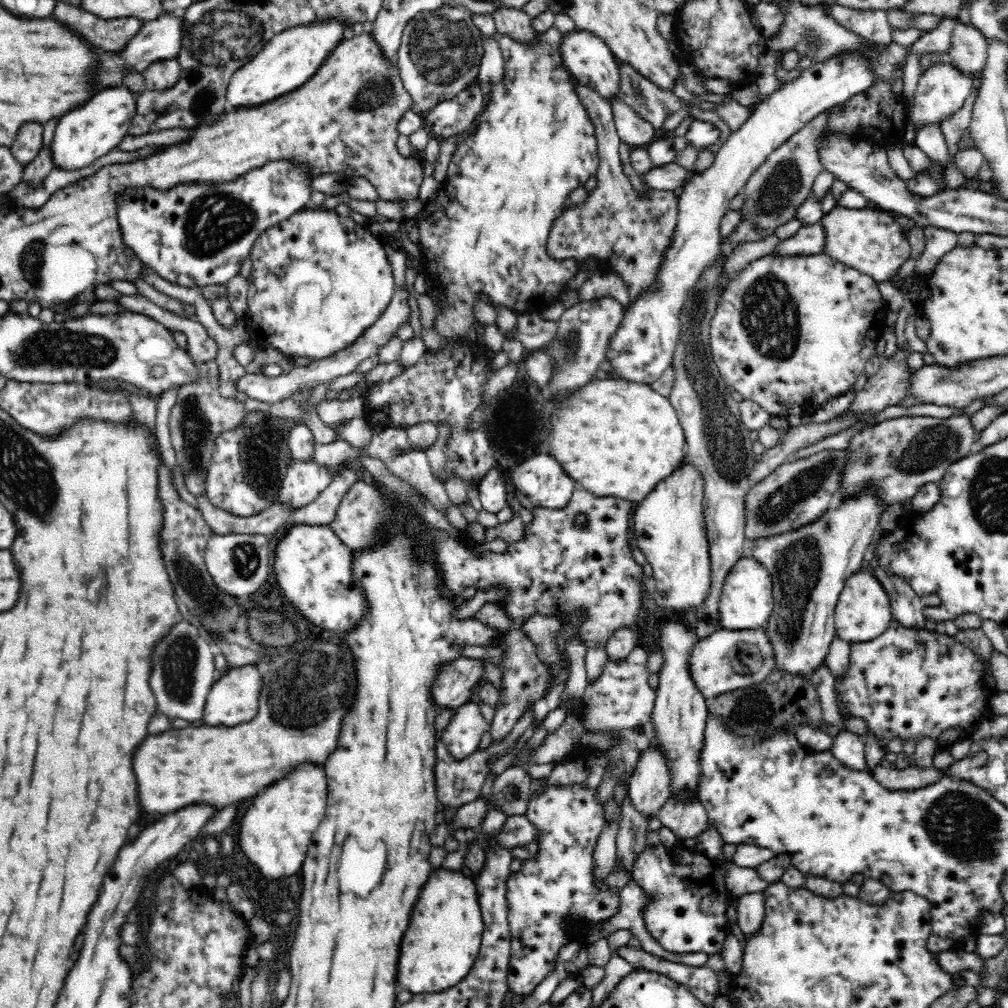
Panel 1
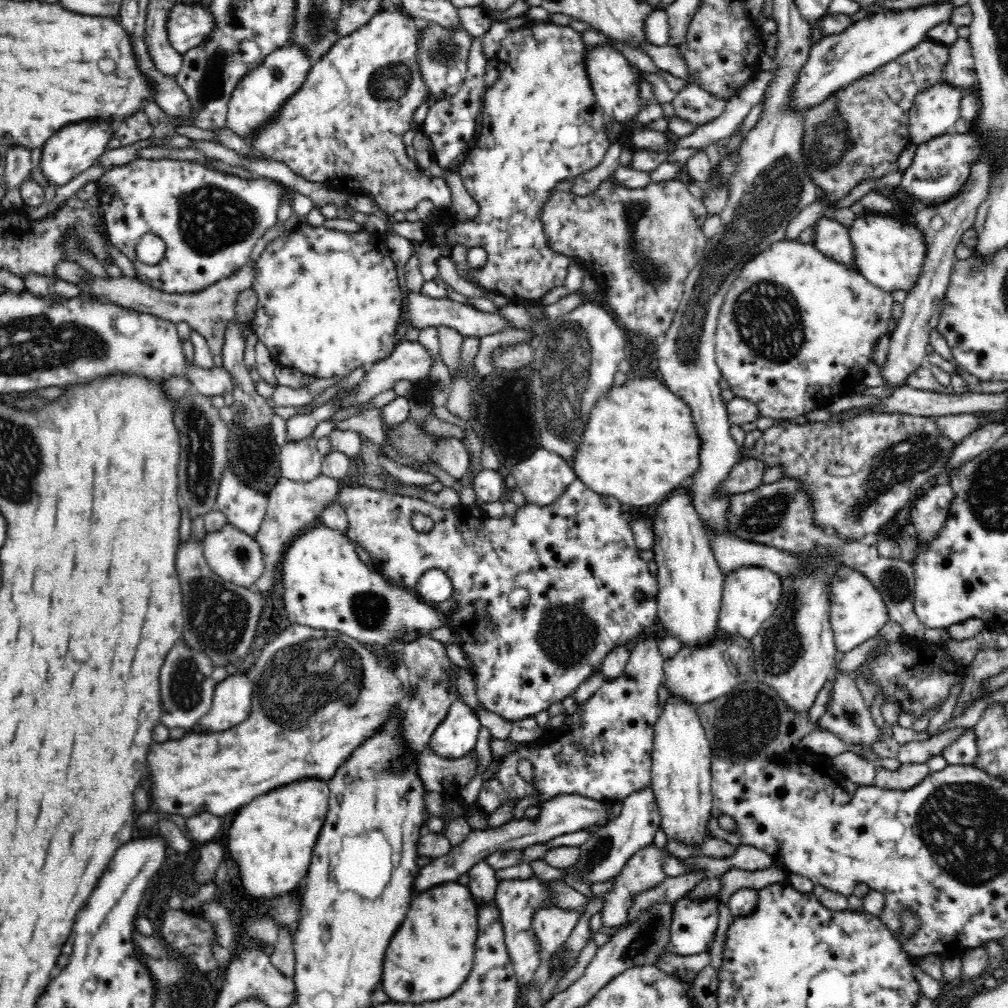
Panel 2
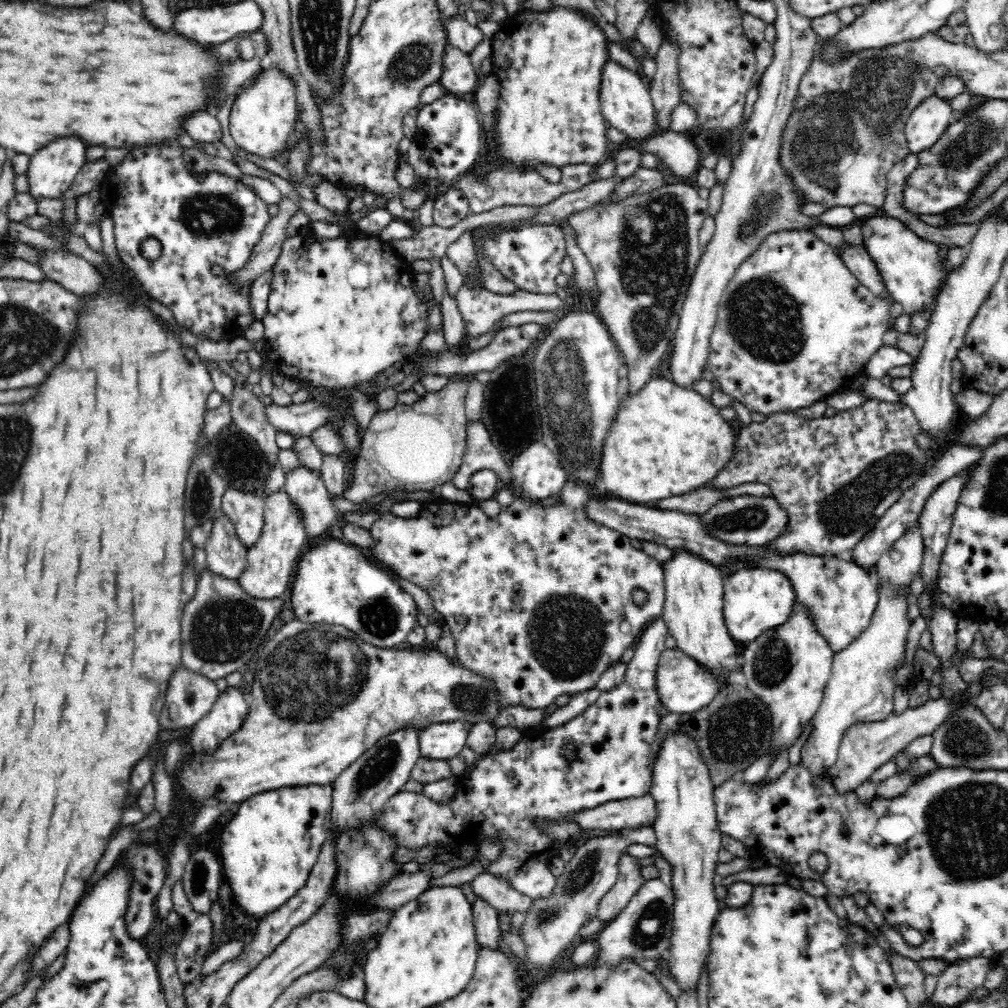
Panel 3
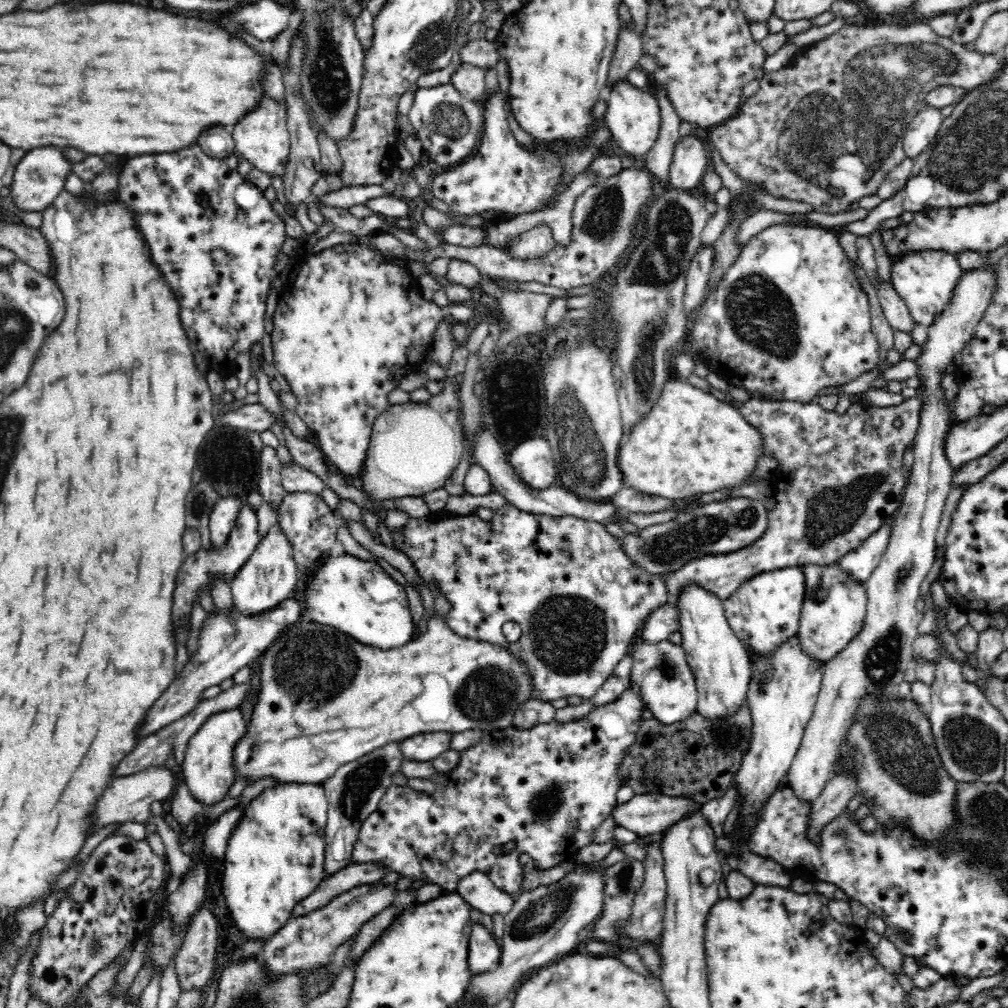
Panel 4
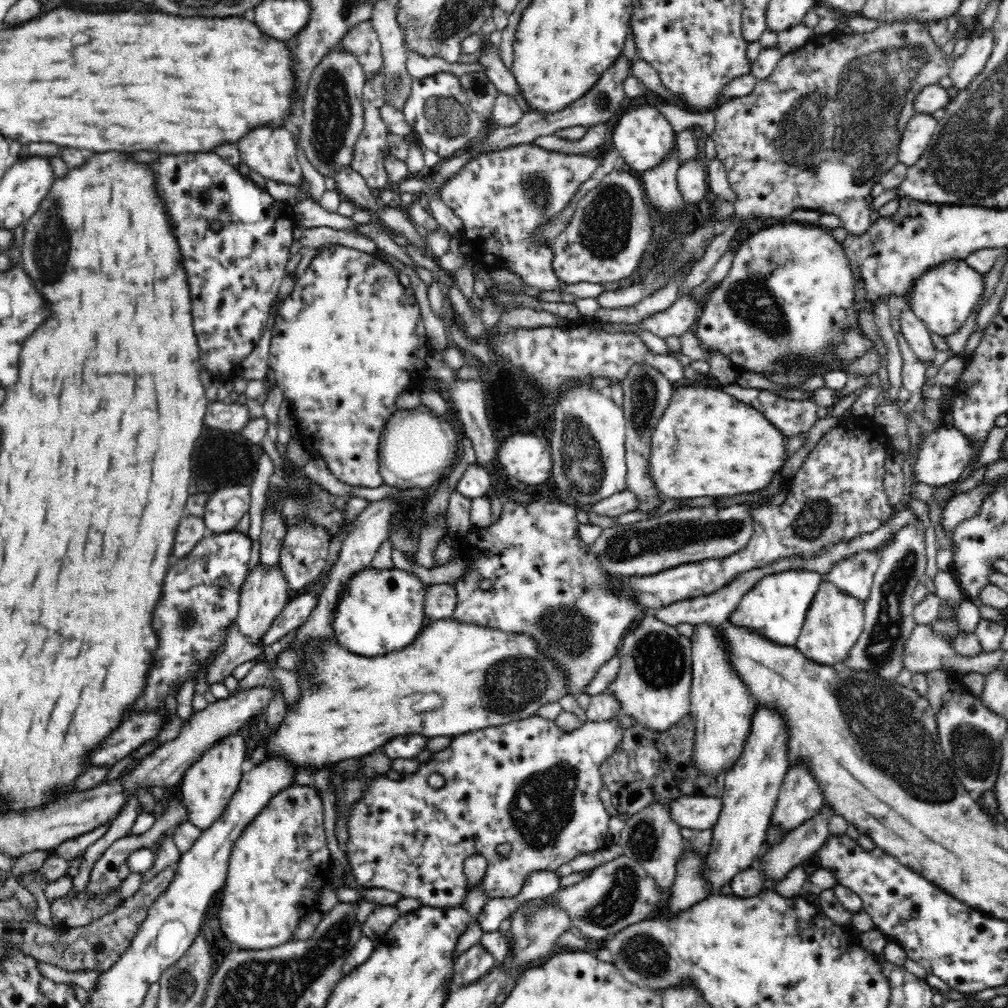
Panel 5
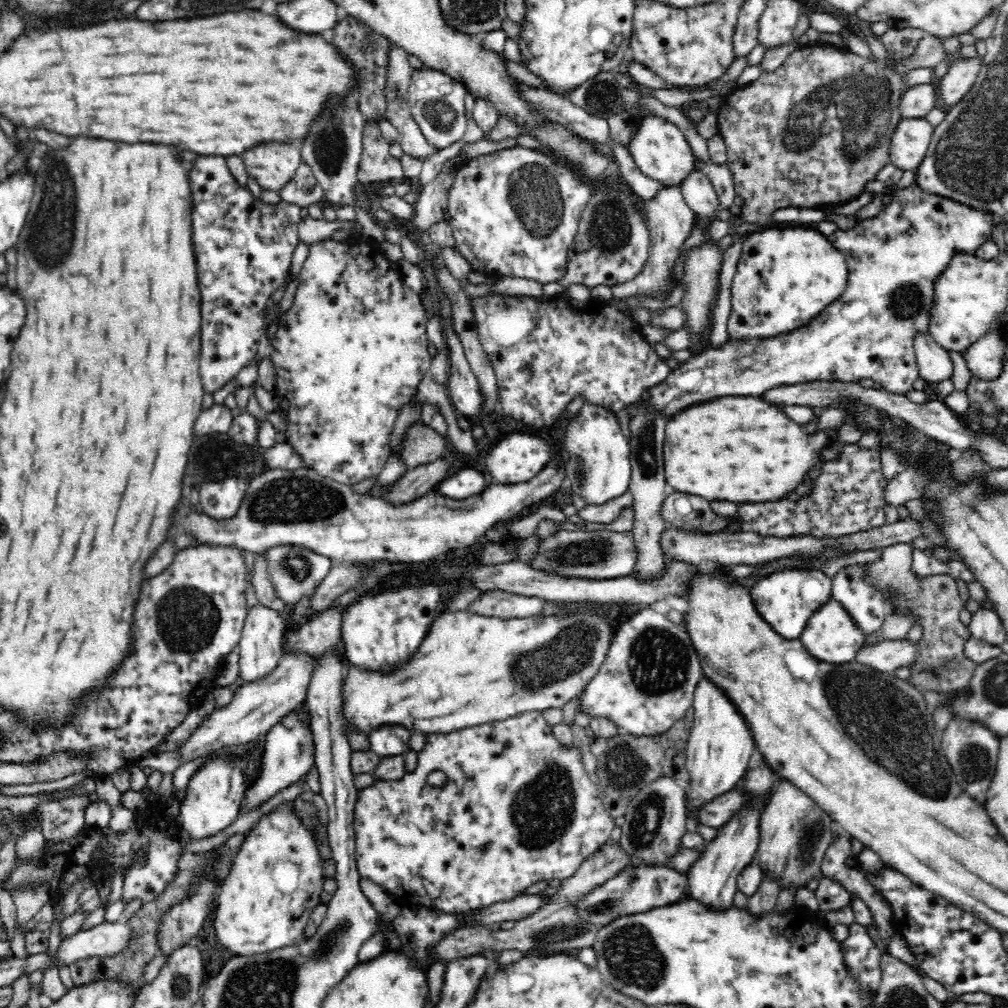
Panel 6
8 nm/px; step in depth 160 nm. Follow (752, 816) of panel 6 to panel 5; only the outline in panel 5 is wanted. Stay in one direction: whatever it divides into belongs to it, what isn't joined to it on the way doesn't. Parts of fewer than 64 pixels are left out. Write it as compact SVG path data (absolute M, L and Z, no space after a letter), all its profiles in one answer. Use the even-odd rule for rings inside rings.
M755 704L750 732L744 742L742 754L723 776L721 792L722 811L713 827L712 850L706 855L706 881L714 894L732 878L753 866L756 858L764 853L766 832L771 824L772 814L778 802L778 795L784 782L789 762L789 726L777 706Z

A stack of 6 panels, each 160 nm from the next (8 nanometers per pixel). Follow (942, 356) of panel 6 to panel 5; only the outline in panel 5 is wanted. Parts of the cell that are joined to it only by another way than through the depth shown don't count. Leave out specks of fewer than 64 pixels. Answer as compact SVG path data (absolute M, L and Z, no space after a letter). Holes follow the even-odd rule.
M903 310L898 318L900 331L908 342L910 349L918 359L929 361L935 357L937 350L930 339L930 332L912 310Z

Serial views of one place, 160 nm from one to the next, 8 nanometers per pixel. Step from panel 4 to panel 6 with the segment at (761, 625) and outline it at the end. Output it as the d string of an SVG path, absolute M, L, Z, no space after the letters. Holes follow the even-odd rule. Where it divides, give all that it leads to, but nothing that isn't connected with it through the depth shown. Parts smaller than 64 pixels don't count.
M790 568L775 571L760 579L750 593L754 607L760 617L772 627L772 630L785 639L798 639L805 629L809 618L832 595L831 580L826 573L815 568Z

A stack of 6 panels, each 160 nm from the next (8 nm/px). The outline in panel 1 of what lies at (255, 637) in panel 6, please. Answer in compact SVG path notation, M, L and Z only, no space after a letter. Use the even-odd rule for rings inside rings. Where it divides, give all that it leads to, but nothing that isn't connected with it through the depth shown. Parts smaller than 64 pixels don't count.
M314 458L292 460L279 490L279 502L289 502L295 508L304 508L330 484L331 471Z

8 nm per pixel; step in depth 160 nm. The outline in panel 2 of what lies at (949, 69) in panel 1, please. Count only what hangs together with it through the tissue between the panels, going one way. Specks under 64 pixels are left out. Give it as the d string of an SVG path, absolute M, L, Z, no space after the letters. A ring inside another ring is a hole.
M949 82L934 83L920 90L909 112L909 137L916 145L928 142L937 135L952 131L960 114L962 88Z

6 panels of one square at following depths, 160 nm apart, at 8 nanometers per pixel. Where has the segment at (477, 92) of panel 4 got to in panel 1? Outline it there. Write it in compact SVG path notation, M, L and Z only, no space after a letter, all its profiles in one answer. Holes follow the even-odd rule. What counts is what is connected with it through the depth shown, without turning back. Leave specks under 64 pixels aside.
M446 1L436 10L419 12L404 29L396 54L402 85L412 97L411 110L424 116L445 100L466 89L479 73L485 38L472 21L473 15L461 5Z

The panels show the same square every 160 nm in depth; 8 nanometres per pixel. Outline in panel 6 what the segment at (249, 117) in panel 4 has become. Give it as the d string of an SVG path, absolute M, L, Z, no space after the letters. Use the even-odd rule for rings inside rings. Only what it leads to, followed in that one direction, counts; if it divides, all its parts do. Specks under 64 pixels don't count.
M262 142L242 152L240 157L249 176L256 178L261 188L268 188L274 192L278 192L295 175L297 168L303 162L301 152L286 142Z

